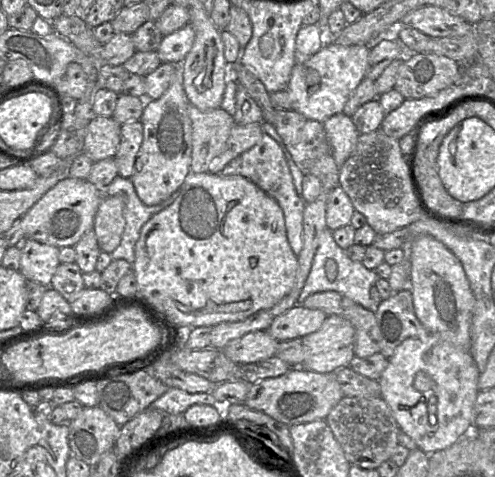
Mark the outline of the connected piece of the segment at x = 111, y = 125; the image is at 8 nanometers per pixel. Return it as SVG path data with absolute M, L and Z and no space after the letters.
M93 116L86 127L83 153L93 162L114 158L121 140L121 125L113 117Z

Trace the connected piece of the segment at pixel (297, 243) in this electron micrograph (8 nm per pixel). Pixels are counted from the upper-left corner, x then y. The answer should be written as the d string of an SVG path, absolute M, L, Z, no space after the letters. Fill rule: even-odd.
M264 133L257 144L229 162L220 174L225 177L243 176L277 201L284 213L288 242L298 257L303 247L303 212L306 203L297 194L290 169L278 143L270 135Z

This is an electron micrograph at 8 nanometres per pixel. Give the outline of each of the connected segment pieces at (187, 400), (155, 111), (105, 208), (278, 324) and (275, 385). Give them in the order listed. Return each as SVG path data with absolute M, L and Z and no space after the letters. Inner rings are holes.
M169 388L168 391L155 400L149 408L160 410L166 414L184 414L191 406L204 404L219 406L211 393L190 394L179 388Z
M181 64L175 80L157 100L146 100L140 122L143 142L134 165L131 181L141 201L147 206L158 205L178 191L190 172L192 123L190 104L183 87Z
M125 194L105 196L95 215L93 230L101 251L112 253L120 244L125 228Z
M296 304L277 316L267 331L279 342L302 338L320 329L327 317L322 310L309 309L302 304Z
M293 367L281 376L266 378L252 384L244 405L288 426L293 426L325 420L331 409L343 397L344 394L334 373L319 373L303 367Z

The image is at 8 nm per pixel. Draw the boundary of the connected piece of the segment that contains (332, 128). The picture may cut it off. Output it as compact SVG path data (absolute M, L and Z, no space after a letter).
M343 112L330 116L322 124L332 156L340 168L354 150L360 133L351 117Z

